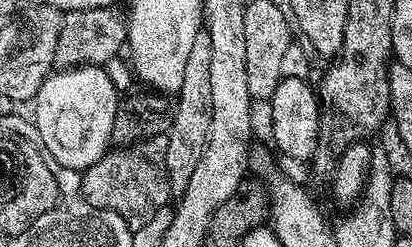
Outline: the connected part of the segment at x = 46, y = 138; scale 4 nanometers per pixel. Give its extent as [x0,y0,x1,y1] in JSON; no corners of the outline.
[32,66,119,171]

